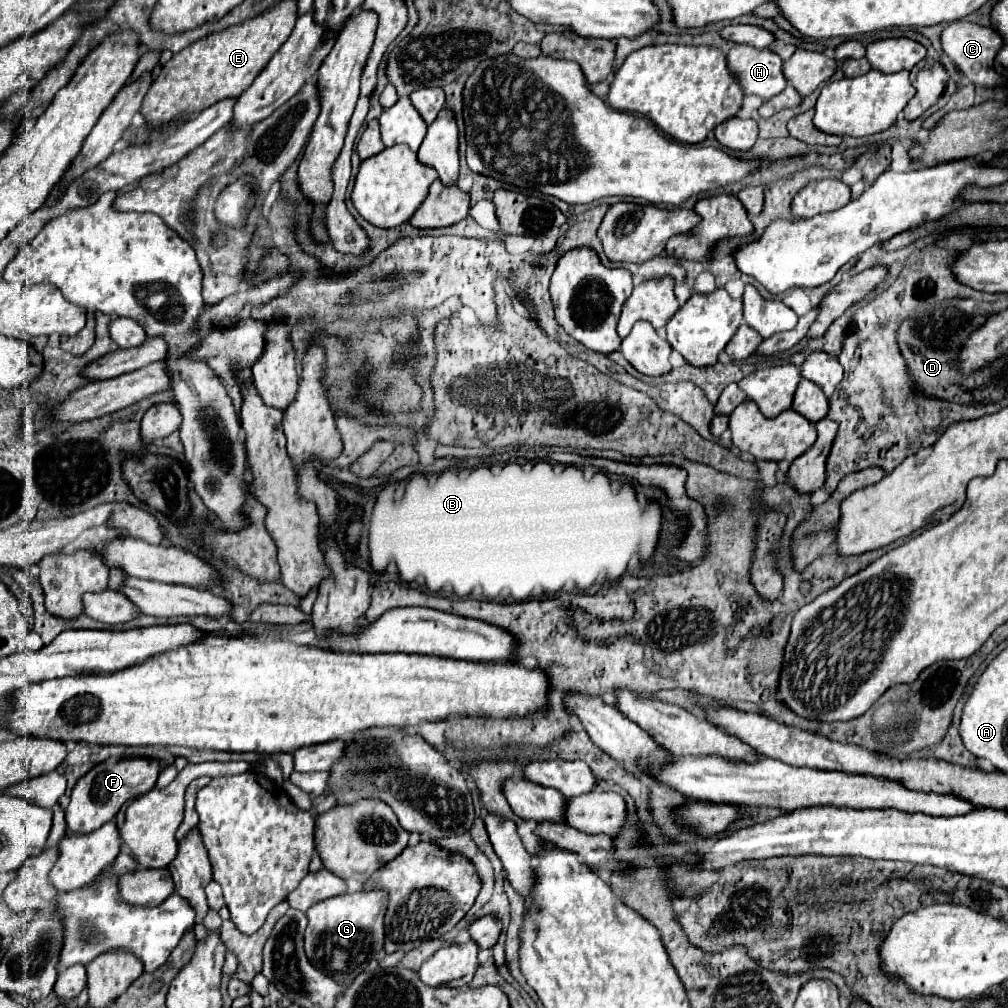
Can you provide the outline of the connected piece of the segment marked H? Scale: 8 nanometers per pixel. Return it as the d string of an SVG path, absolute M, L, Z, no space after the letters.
M734 44L728 54L728 68L736 76L744 94L756 94L764 100L786 88L782 58L772 50L758 50L748 44Z

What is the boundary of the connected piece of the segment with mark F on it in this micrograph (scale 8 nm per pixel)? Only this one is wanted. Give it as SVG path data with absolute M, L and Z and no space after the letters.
M110 758L100 766L94 766L72 790L70 804L66 808L66 824L72 834L90 834L102 824L110 822L120 806L134 800L156 786L160 774L160 762L154 758Z

